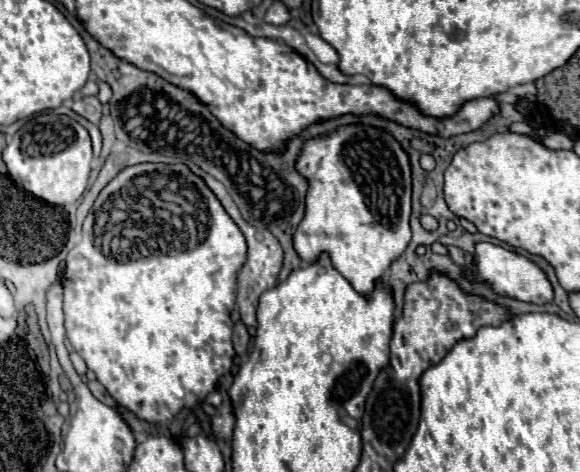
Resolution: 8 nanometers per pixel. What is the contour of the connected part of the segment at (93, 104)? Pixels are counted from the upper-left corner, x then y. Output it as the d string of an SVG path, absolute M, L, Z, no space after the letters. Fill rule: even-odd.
M87 96L87 98L79 98L73 102L73 110L77 114L81 114L83 118L87 118L89 122L93 120L101 120L101 104L95 96Z

